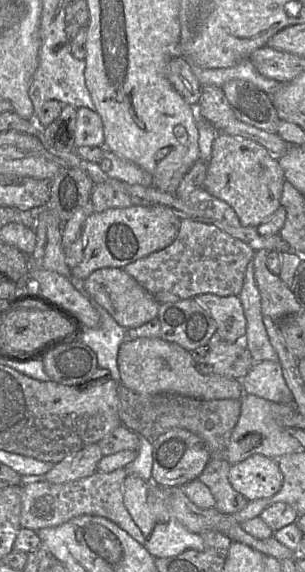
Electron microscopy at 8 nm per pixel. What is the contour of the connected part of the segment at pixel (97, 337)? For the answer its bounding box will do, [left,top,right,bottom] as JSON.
[81,303,127,385]

